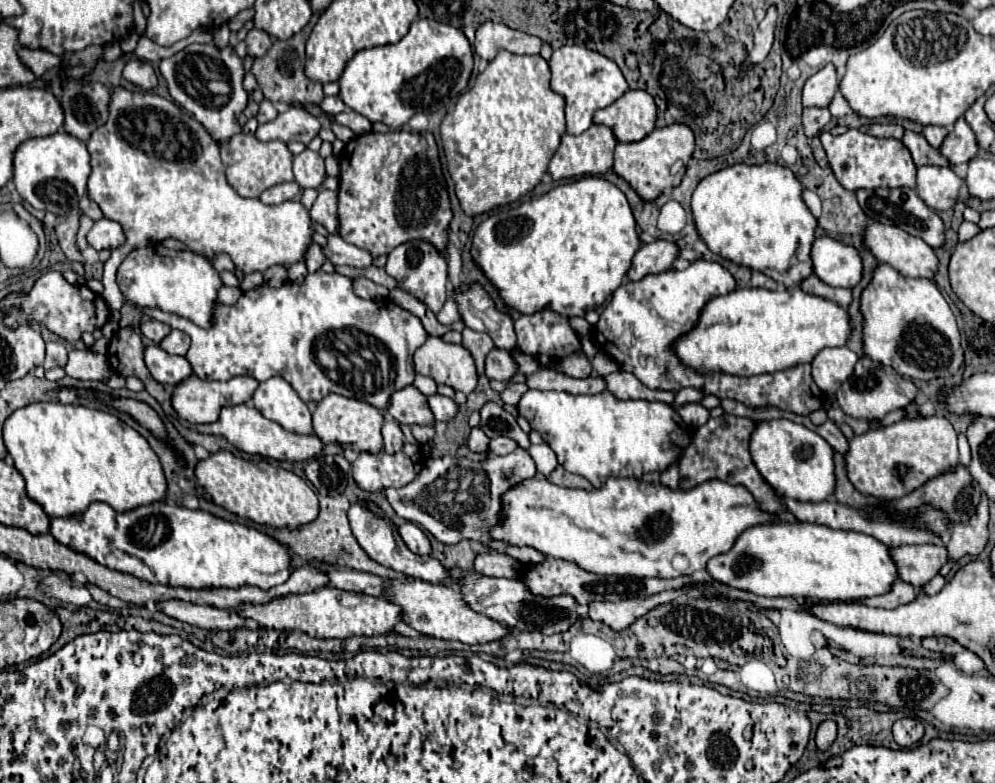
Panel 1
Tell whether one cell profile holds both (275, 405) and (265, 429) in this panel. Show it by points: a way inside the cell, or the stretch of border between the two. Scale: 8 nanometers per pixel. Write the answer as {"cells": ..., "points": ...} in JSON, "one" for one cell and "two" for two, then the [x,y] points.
{"cells":"two","points":[[251,404],[254,405],[254,408],[262,416],[278,422],[280,426],[283,426],[290,432],[295,432],[296,434],[313,433]]}

